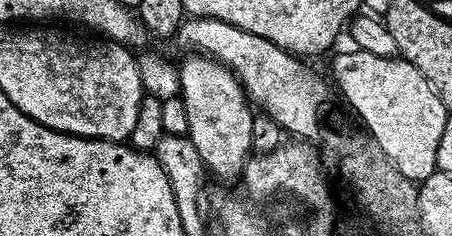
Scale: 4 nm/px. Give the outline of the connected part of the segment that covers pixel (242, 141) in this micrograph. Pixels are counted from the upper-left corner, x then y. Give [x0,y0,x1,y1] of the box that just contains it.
[178,55,253,183]

